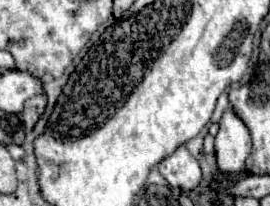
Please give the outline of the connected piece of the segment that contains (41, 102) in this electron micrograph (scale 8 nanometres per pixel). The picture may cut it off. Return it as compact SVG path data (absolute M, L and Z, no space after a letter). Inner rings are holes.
M36 95L36 97L32 97L32 99L26 101L24 111L20 113L20 121L24 123L26 131L34 129L38 117L44 113L44 107L46 107L46 97L44 95Z

